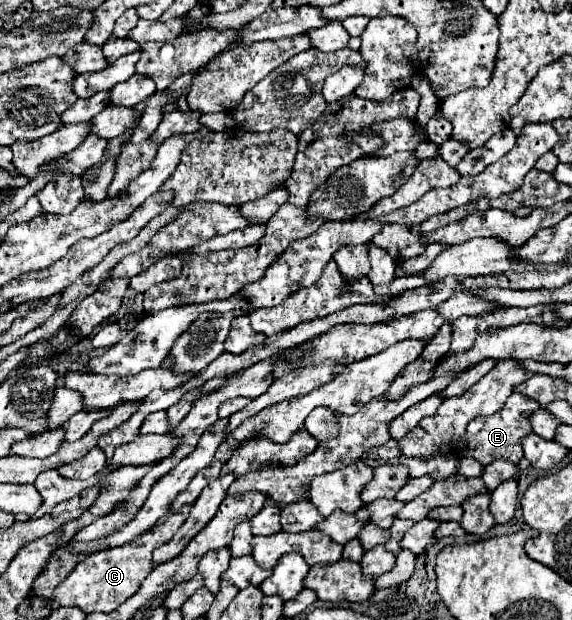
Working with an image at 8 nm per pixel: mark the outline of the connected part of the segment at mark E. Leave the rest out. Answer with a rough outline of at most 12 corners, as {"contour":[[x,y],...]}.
{"contour":[[523,394],[475,418],[461,456],[483,466],[497,458],[519,464],[519,440],[531,434],[539,406]]}

